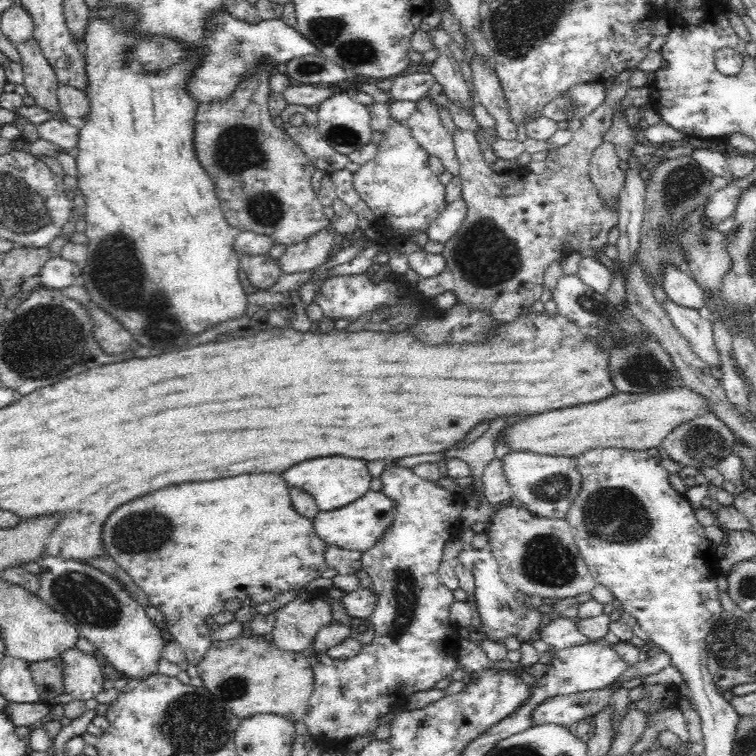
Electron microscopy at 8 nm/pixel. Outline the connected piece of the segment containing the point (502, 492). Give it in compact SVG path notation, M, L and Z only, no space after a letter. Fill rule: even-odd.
M502 459L491 460L481 476L484 497L495 508L513 502L513 494L503 471Z

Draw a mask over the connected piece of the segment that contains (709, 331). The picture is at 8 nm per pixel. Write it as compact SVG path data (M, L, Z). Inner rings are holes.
M666 299L663 308L674 327L689 343L692 352L709 367L722 370L722 359L714 343L712 322L698 311L674 304L669 299Z

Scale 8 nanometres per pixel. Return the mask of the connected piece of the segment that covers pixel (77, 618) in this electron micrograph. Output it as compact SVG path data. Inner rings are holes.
M47 556L38 562L40 565L40 588L36 595L52 609L61 612L66 620L78 628L82 638L97 646L97 654L103 654L122 674L128 678L144 680L157 673L165 645L162 632L157 624L146 615L145 606L140 605L128 594L120 582L82 561L66 560L60 556Z

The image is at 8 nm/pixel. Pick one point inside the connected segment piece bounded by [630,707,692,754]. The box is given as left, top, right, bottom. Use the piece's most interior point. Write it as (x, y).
(671, 719)

